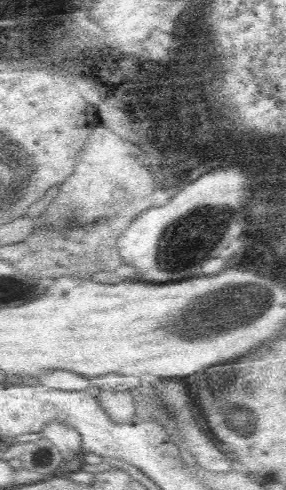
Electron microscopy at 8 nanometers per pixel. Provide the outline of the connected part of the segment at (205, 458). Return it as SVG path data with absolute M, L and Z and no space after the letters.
M165 378L165 380L155 380L157 384L146 386L145 382L137 385L131 392L133 402L135 402L135 410L137 416L143 420L151 420L163 426L163 430L169 434L171 442L179 444L180 450L191 452L191 456L195 456L197 464L201 464L205 470L215 470L215 472L229 472L229 466L234 462L229 460L229 456L225 452L221 452L217 448L217 444L213 442L213 438L197 424L195 416L193 416L193 408L191 408L191 400L187 396L187 390L183 386L183 382L179 378Z

